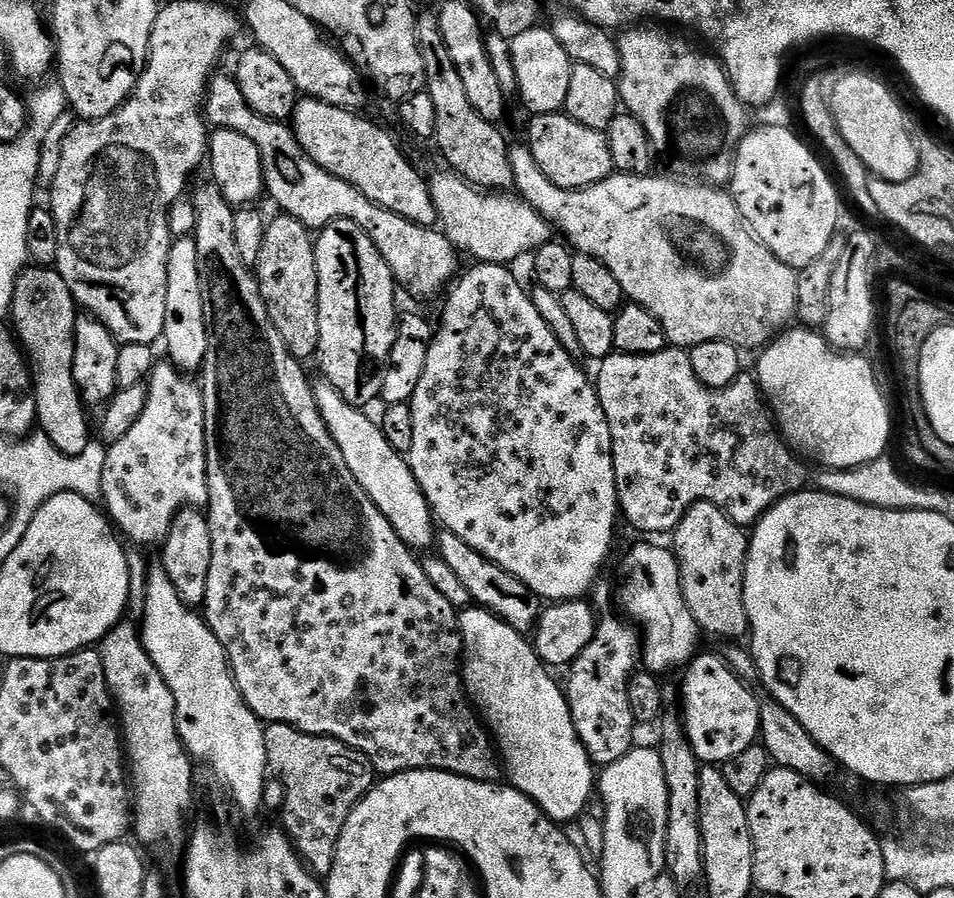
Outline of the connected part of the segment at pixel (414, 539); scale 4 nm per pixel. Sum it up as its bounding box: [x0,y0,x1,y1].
[312,382,438,550]

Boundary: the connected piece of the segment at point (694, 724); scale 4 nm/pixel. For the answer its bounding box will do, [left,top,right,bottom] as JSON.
[682,655,761,766]

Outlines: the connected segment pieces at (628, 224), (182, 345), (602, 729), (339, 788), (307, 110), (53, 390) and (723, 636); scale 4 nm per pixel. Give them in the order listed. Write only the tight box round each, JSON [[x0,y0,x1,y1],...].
[[508,143,797,350],[162,236,208,374],[566,615,642,766],[264,724,374,878],[290,98,437,228],[10,267,94,456],[674,500,749,642]]

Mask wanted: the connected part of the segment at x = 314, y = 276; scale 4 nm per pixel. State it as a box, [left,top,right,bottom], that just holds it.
[254,214,318,362]

